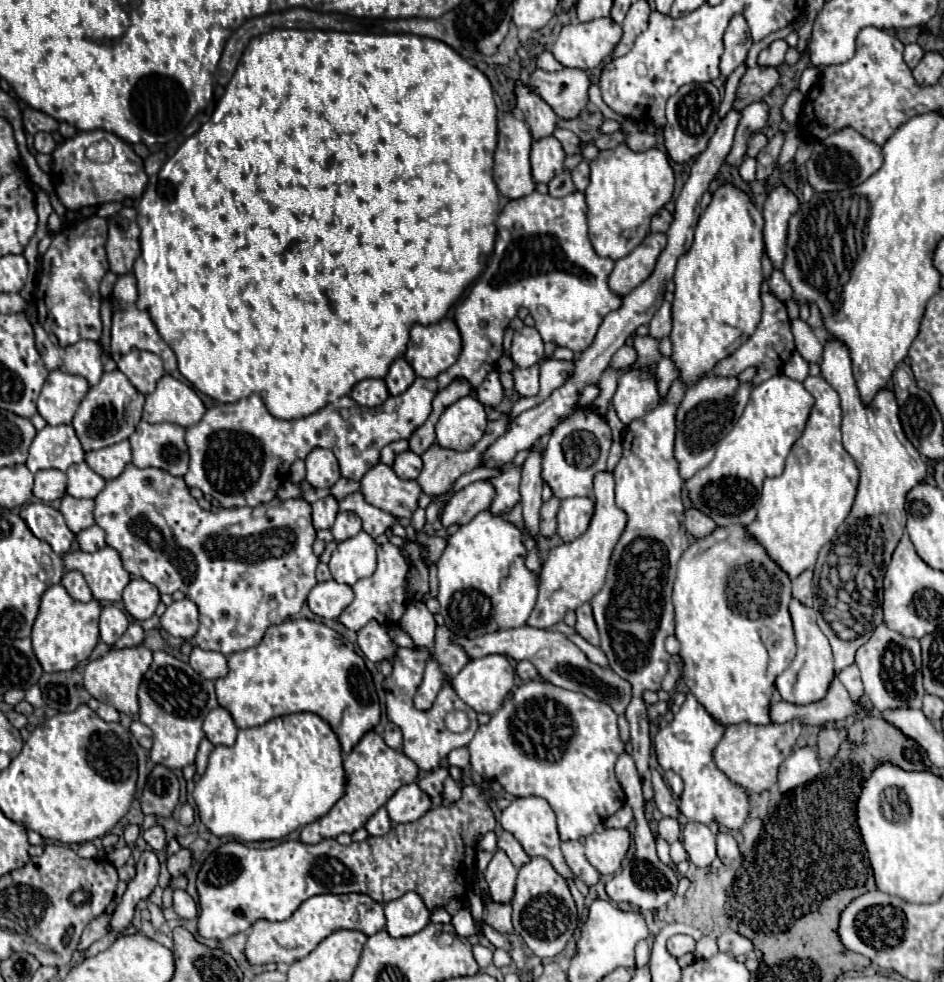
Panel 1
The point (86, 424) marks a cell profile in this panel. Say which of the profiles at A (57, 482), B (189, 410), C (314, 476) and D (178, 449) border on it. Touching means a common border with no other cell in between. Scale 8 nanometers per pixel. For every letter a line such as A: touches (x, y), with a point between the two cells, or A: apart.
A: apart
B: touches (143, 407)
C: apart
D: touches (134, 430)

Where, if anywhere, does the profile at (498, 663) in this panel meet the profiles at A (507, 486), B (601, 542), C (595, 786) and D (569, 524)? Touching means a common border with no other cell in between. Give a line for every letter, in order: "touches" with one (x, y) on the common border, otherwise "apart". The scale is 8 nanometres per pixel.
A: apart
B: apart
C: touches (504, 698)
D: apart

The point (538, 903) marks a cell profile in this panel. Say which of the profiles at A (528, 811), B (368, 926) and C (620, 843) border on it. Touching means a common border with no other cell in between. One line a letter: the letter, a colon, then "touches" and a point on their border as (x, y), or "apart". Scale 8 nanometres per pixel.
A: touches (551, 865)
B: apart
C: apart

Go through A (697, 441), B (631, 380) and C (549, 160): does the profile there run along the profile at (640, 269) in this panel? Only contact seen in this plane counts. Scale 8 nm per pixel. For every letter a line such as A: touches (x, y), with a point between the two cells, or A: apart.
A: apart
B: apart
C: apart

